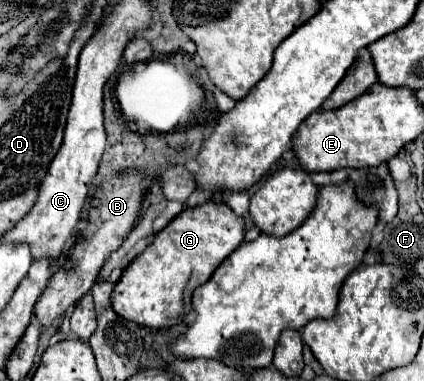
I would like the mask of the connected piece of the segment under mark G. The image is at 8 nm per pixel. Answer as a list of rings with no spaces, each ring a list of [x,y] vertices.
[[[205,203],[181,211],[153,237],[115,283],[111,301],[115,313],[141,327],[169,329],[185,313],[183,293],[191,279],[197,281],[197,287],[207,283],[221,261],[243,243],[243,233],[245,221],[225,203]]]

